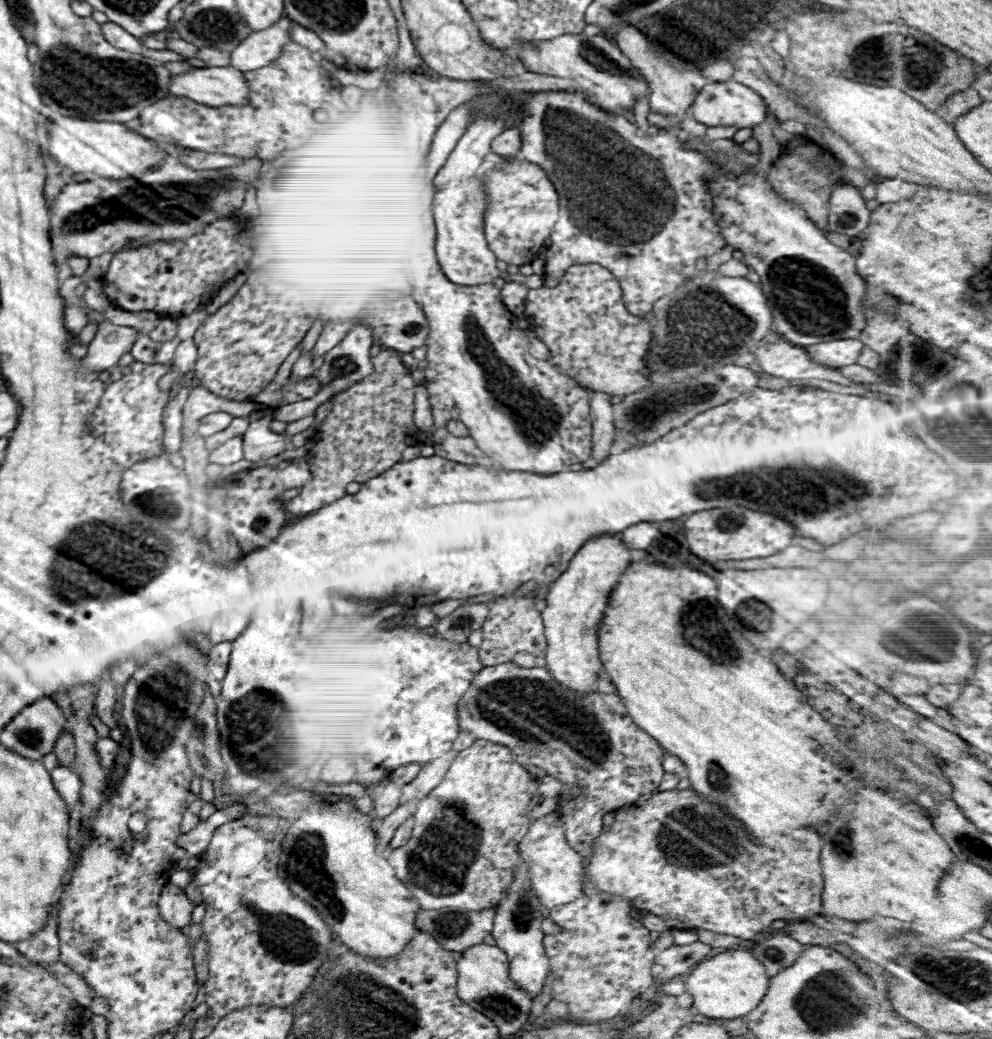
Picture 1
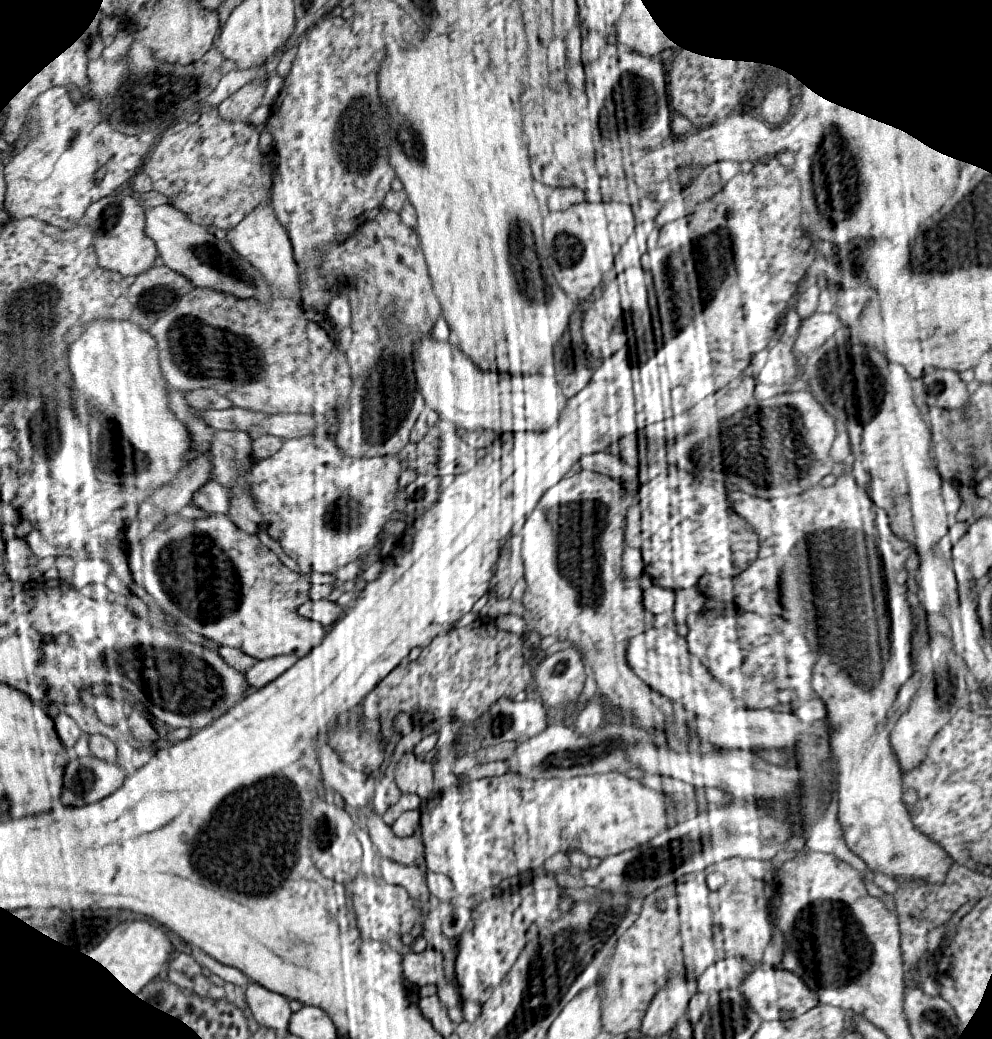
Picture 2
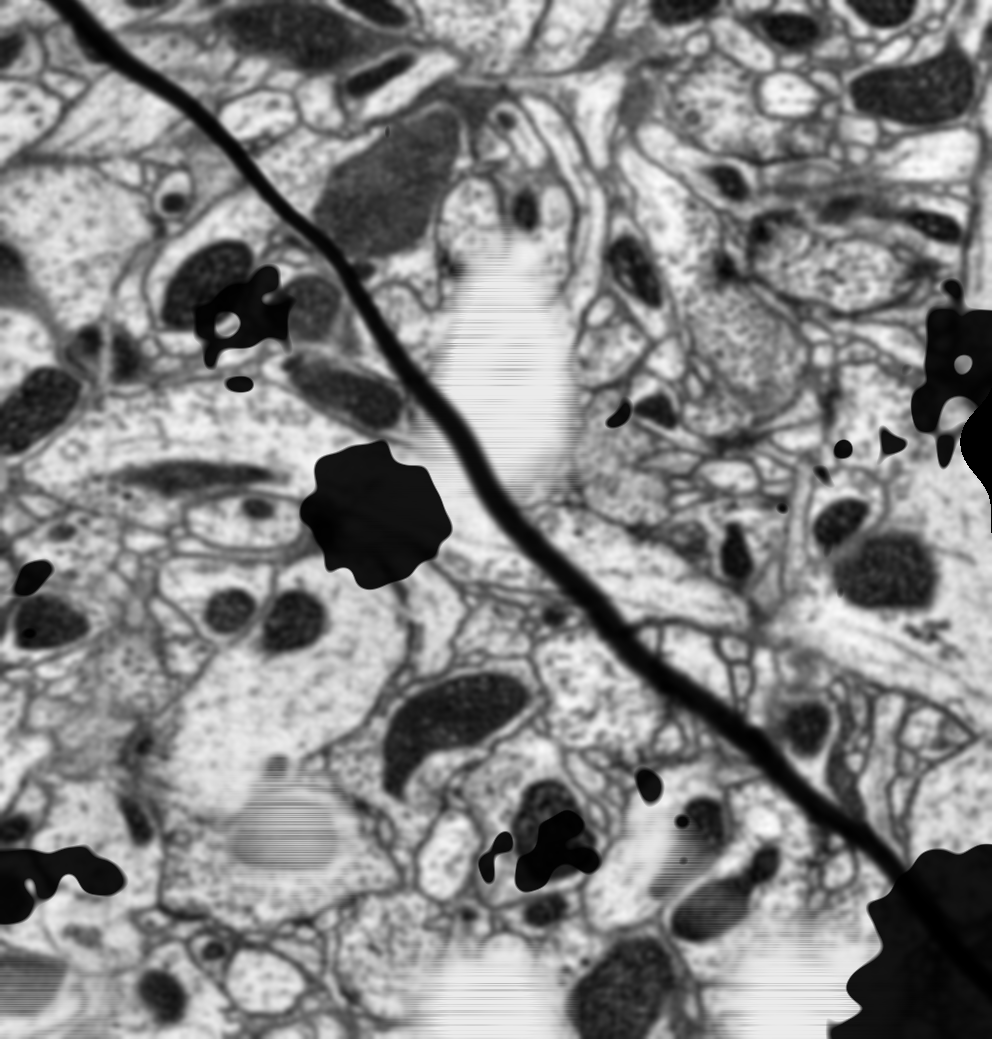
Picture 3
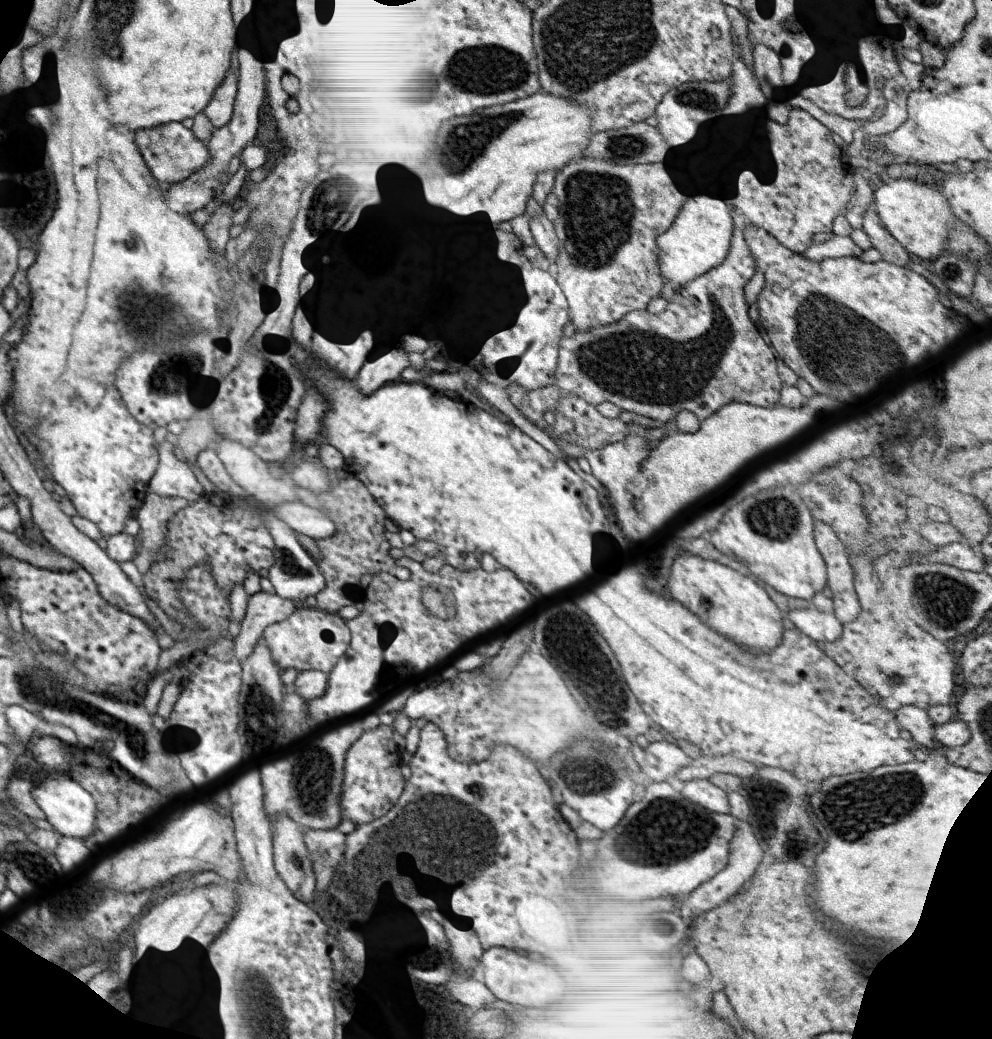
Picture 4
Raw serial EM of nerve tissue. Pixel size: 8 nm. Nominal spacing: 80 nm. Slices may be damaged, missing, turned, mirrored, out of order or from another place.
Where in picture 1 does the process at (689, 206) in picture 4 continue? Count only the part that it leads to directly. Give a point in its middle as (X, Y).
(554, 873)

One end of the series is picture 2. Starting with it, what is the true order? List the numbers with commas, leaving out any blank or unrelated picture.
2, 1, 3, 4

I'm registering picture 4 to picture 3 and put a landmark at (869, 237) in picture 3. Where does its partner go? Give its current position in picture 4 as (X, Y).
(41, 633)

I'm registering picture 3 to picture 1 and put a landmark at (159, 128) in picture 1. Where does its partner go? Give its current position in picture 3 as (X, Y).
(851, 137)

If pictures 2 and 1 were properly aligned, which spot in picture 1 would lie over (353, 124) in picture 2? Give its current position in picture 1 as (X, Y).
(702, 849)

